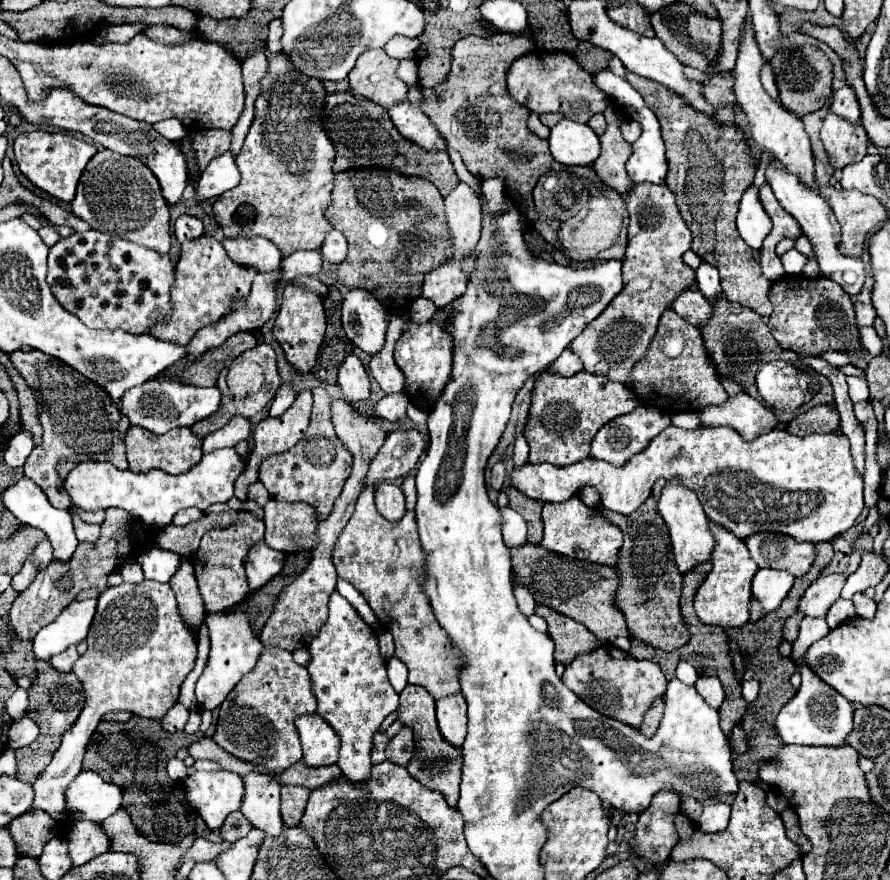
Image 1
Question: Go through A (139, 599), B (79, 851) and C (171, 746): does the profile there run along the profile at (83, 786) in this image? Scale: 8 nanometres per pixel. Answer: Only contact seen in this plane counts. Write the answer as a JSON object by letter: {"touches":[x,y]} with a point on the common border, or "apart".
{"A":{"touches":[67,788]},"B":{"touches":[86,820]},"C":{"touches":[107,782]}}

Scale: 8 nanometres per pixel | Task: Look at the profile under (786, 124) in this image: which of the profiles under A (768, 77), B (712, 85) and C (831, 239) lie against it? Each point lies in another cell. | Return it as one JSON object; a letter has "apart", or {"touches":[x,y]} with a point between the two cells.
{"A":{"touches":[763,85]},"B":{"touches":[731,88]},"C":{"touches":[790,171]}}

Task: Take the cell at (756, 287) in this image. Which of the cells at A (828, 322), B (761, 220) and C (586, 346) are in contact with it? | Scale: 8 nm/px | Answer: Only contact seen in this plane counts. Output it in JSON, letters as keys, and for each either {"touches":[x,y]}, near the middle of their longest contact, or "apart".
{"A":{"touches":[769,299]},"B":{"touches":[737,227]},"C":{"touches":[680,214]}}

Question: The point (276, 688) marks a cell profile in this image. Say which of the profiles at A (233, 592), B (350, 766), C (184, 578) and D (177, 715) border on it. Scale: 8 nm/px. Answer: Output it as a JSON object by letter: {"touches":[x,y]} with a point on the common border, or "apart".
{"A":"apart","B":{"touches":[311,688]},"C":"apart","D":"apart"}

